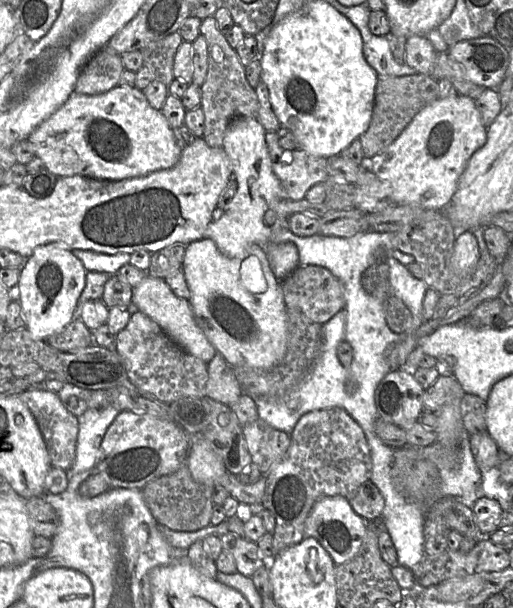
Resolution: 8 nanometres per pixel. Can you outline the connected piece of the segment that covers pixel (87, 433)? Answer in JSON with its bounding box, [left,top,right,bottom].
[66,406,116,479]

